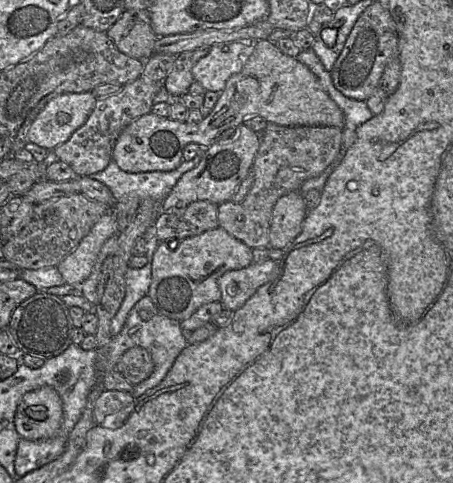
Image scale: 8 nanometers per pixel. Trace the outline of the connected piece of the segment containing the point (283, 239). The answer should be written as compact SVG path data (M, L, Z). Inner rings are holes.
M291 191L281 196L272 209L269 228L269 247L283 249L301 232L307 215L303 195Z

